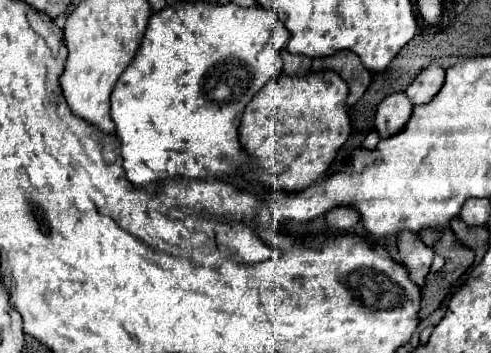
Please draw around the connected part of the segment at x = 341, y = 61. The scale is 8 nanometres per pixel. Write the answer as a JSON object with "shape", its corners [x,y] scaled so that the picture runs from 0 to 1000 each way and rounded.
{"shape":[[[695,142],[695,147],[682,147],[678,159],[662,159],[662,164],[642,164],[633,193],[637,198],[674,193],[674,198],[690,204],[715,255],[711,283],[707,283],[711,300],[719,300],[739,272],[739,261],[747,255],[747,244],[756,232],[756,204],[735,181],[731,159],[711,142]]]}

